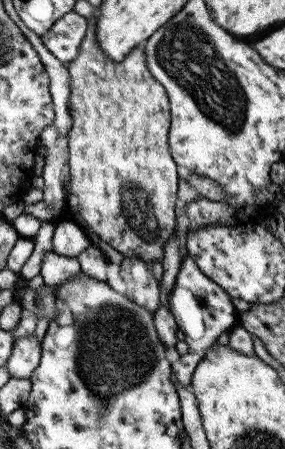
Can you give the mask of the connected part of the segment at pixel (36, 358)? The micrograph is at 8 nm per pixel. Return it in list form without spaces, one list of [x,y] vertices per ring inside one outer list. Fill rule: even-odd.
[[[36,335],[16,337],[6,368],[12,378],[29,379],[41,359],[41,344]]]

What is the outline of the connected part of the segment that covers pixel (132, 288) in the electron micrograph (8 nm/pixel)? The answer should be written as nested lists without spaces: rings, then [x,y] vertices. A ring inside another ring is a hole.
[[[124,257],[120,262],[120,278],[126,284],[126,295],[130,297],[136,304],[147,308],[152,315],[160,306],[160,288],[158,281],[152,274],[152,270],[148,262],[140,260],[140,258]]]

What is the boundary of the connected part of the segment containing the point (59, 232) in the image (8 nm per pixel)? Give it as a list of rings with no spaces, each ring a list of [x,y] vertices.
[[[67,217],[55,224],[52,243],[52,251],[58,256],[76,258],[93,244],[86,229]]]

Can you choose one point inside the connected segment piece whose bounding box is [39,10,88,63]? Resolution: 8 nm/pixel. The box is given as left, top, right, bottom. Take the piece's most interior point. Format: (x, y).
(63, 38)

